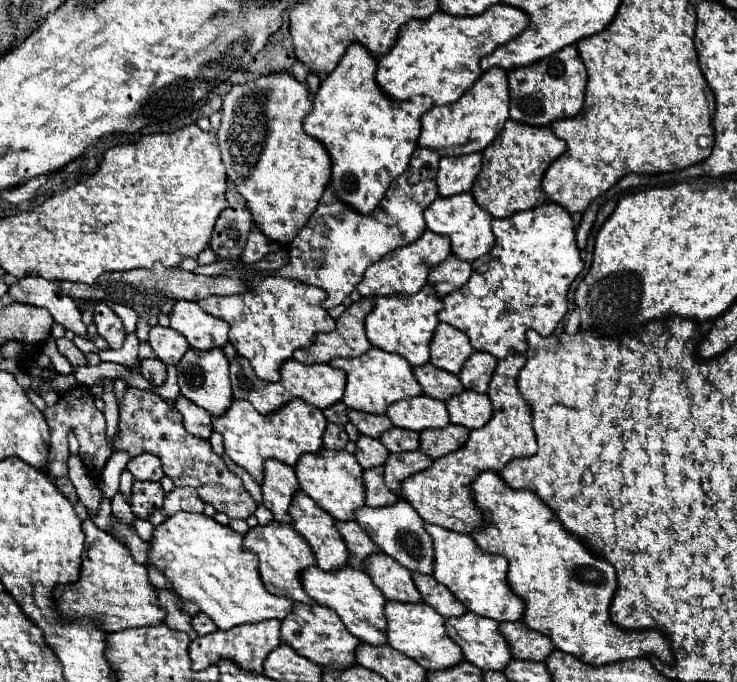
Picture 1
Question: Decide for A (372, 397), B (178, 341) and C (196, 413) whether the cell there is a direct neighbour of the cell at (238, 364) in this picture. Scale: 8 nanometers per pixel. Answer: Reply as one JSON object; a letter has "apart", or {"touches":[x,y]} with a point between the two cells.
{"A":{"touches":[345,375]},"B":"apart","C":"apart"}

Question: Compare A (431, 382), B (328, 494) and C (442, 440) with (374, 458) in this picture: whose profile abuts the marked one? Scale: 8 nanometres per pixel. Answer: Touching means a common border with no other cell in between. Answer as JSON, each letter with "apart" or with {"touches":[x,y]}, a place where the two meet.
{"A":"apart","B":{"touches":[358,461]},"C":"apart"}

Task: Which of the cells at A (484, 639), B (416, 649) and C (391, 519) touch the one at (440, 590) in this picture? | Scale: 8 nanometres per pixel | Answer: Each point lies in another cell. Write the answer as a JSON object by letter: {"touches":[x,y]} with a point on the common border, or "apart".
{"A":{"touches":[456,615]},"B":{"touches":[433,609]},"C":{"touches":[421,572]}}

